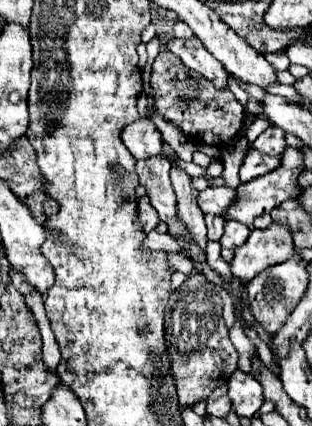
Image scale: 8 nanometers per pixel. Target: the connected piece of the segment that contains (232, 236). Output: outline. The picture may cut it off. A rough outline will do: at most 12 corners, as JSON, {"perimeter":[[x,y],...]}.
{"perimeter":[[225,222],[221,246],[235,250],[247,242],[249,228]]}

